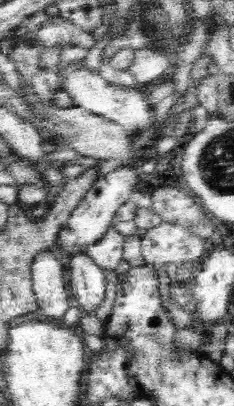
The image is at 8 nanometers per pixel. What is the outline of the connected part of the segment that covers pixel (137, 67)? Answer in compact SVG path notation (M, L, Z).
M140 47L135 49L134 63L127 69L126 74L132 75L138 85L148 85L160 79L166 73L166 69L170 69L172 63L166 53Z

